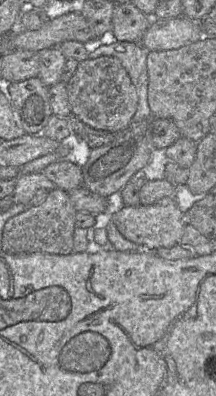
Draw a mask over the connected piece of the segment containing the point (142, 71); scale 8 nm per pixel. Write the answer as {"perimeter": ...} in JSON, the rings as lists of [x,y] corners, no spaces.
{"perimeter":[[[106,39],[89,45],[88,59],[102,56],[113,57],[120,61],[135,87],[138,104],[131,123],[152,119],[148,105],[148,73],[146,58],[148,51],[140,43],[118,42]]]}

